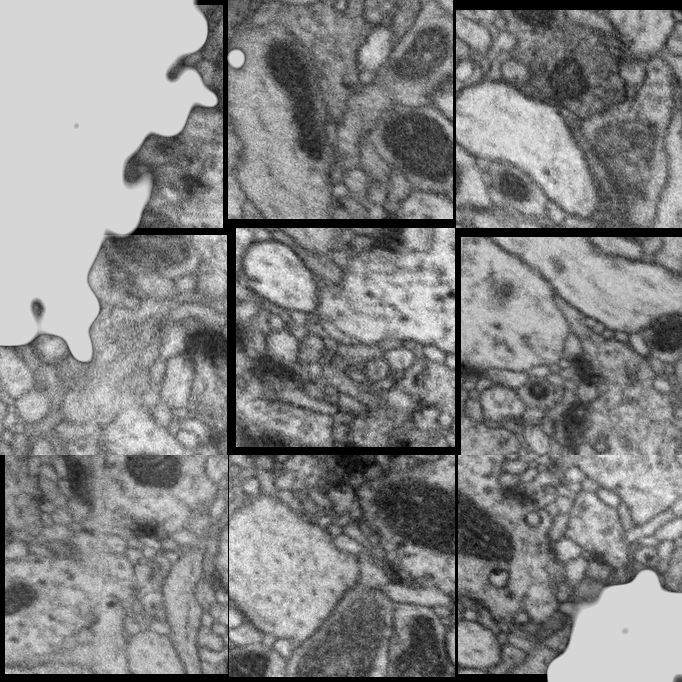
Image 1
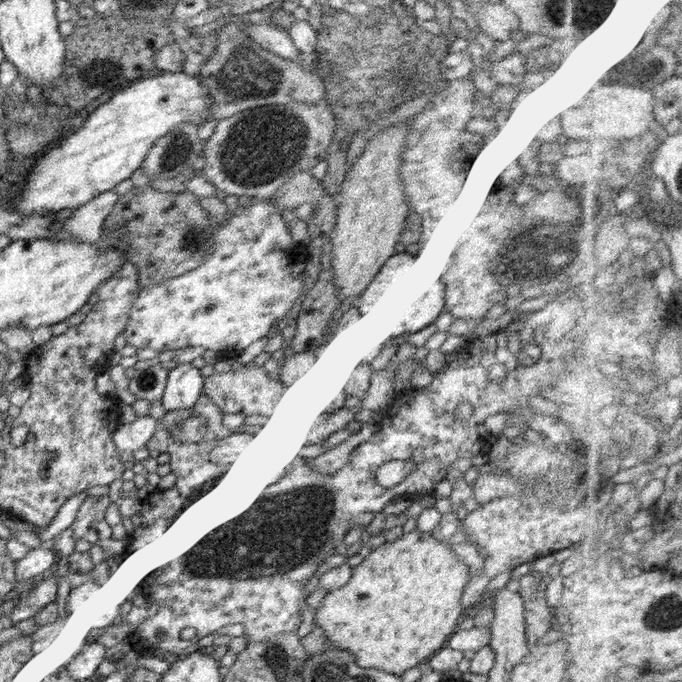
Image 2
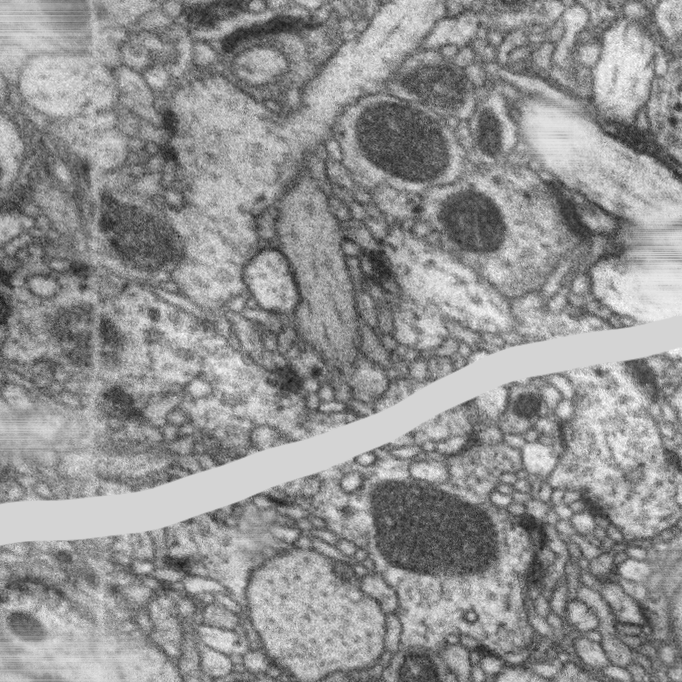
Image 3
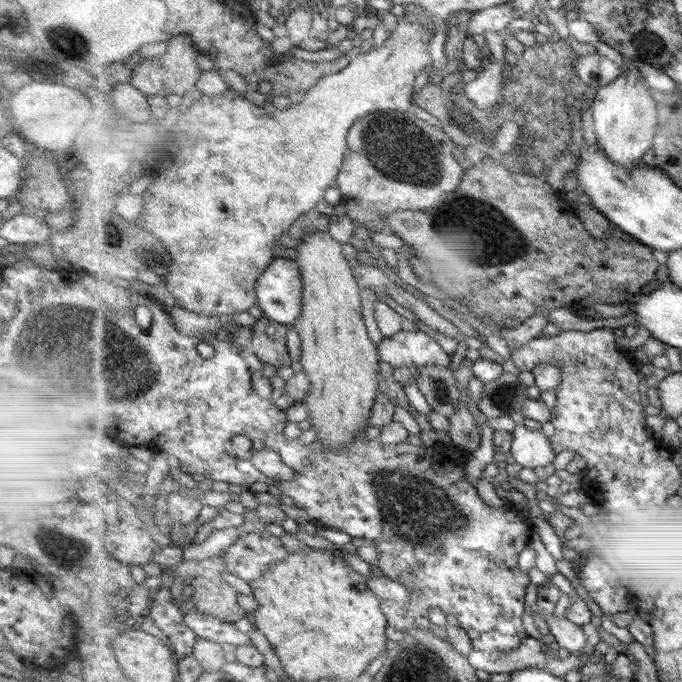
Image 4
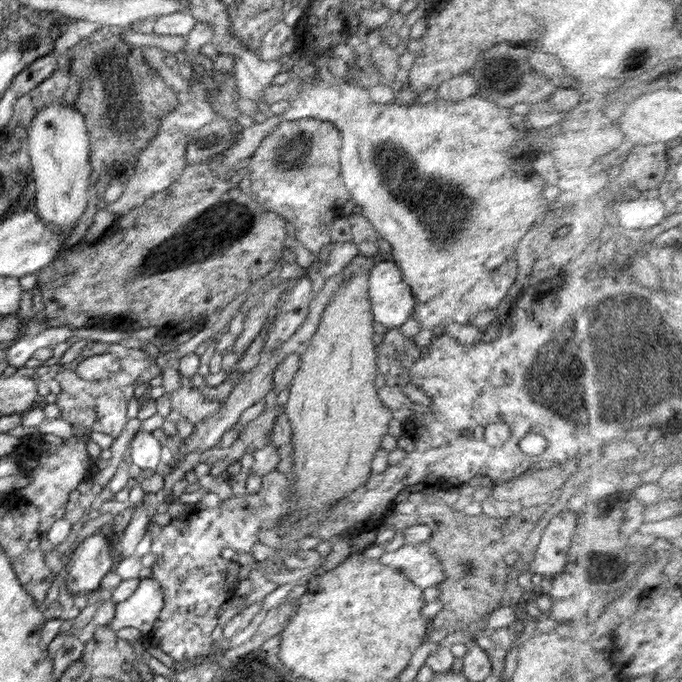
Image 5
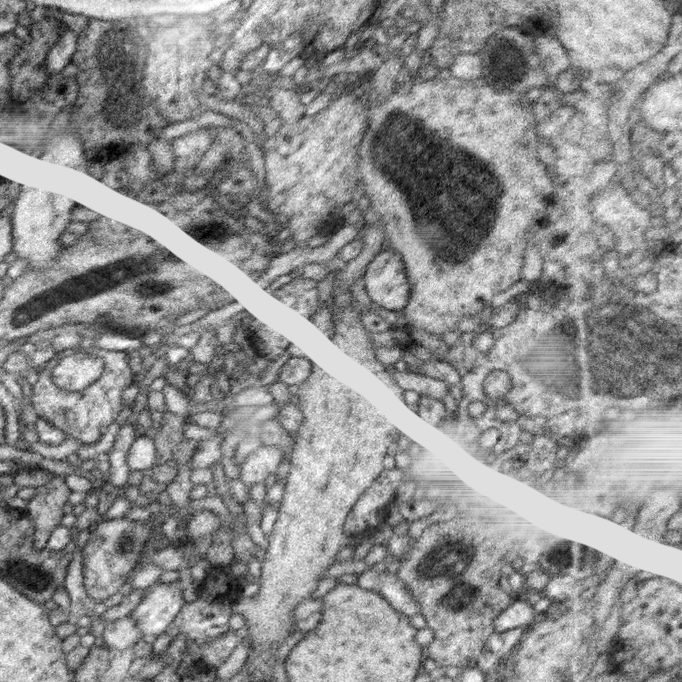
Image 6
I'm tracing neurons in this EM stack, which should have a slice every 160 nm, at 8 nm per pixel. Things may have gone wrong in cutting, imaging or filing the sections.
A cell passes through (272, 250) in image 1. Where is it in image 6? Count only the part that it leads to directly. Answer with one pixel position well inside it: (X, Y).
(386, 279)

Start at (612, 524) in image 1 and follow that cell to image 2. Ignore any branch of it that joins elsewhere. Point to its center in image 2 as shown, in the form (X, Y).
(89, 525)

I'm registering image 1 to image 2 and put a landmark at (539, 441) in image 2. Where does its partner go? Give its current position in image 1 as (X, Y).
(148, 445)

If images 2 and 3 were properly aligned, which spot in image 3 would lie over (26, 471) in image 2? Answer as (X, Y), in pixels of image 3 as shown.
(657, 490)

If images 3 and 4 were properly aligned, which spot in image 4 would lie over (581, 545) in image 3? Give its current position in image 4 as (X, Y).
(577, 532)

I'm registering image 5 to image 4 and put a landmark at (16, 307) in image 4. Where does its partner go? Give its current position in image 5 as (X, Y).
(660, 294)

